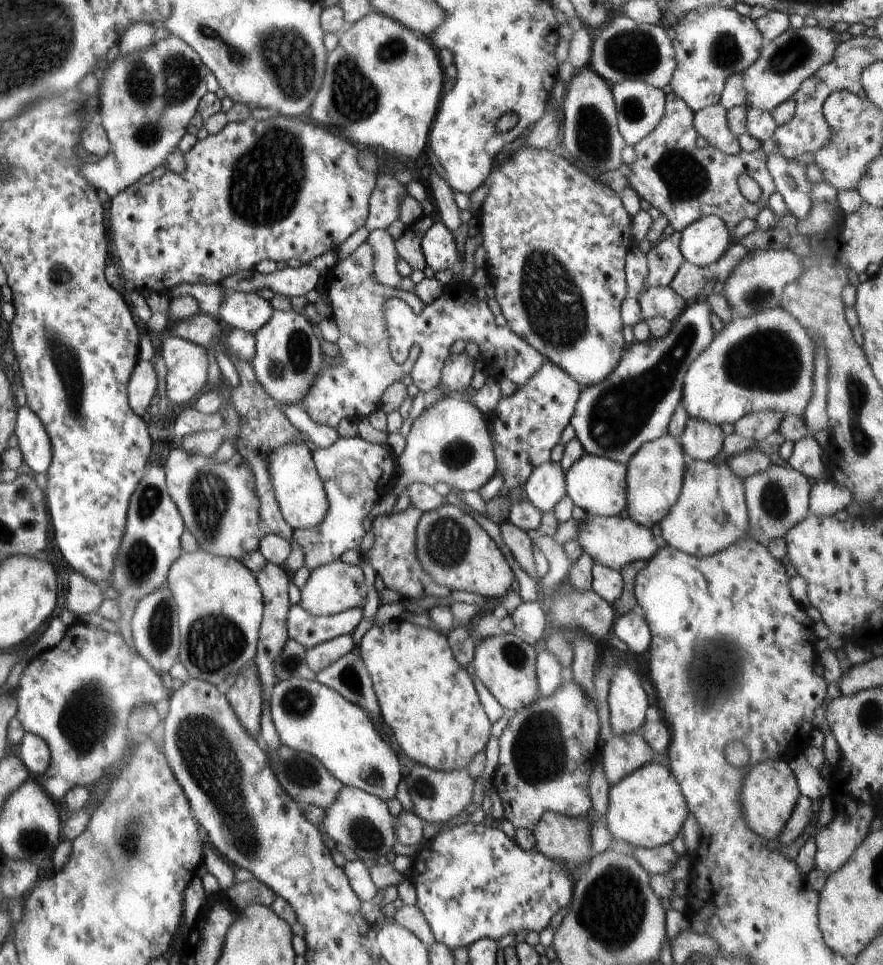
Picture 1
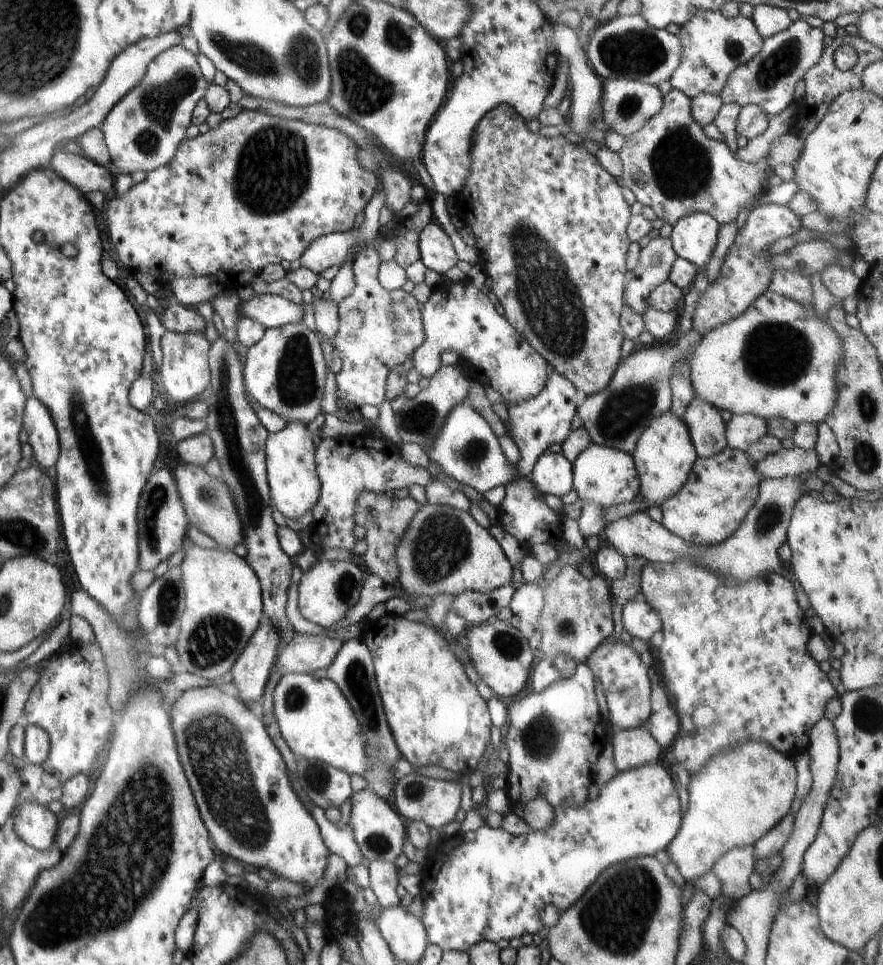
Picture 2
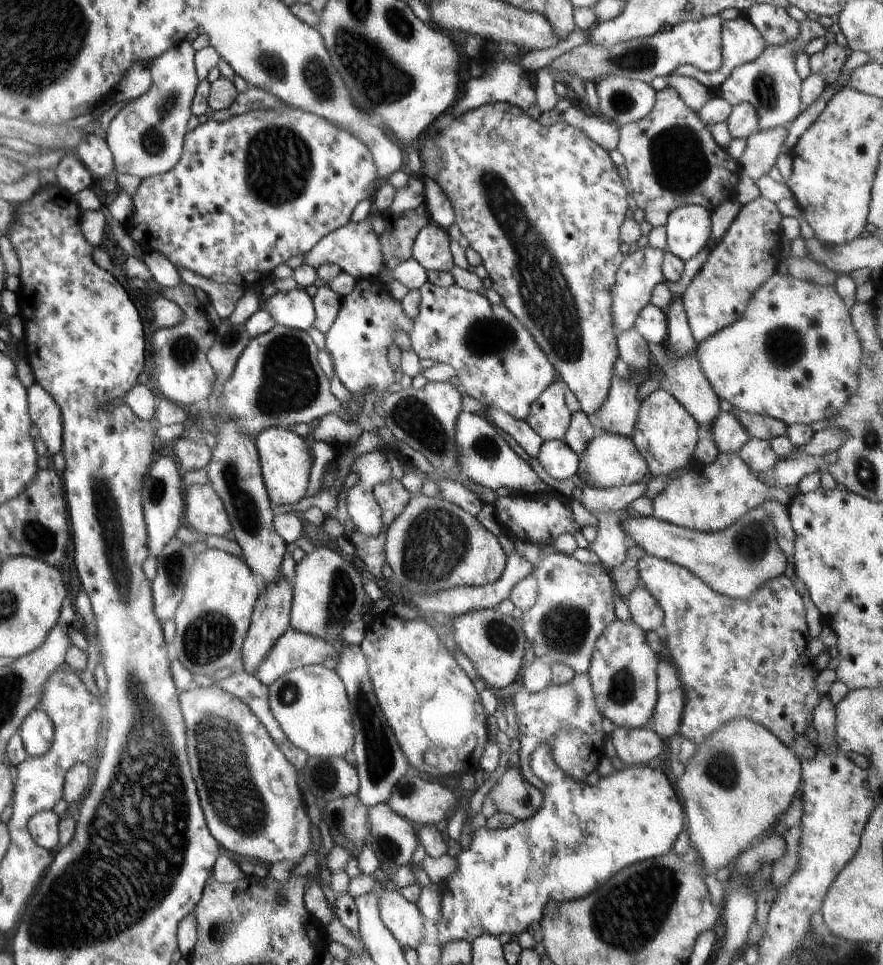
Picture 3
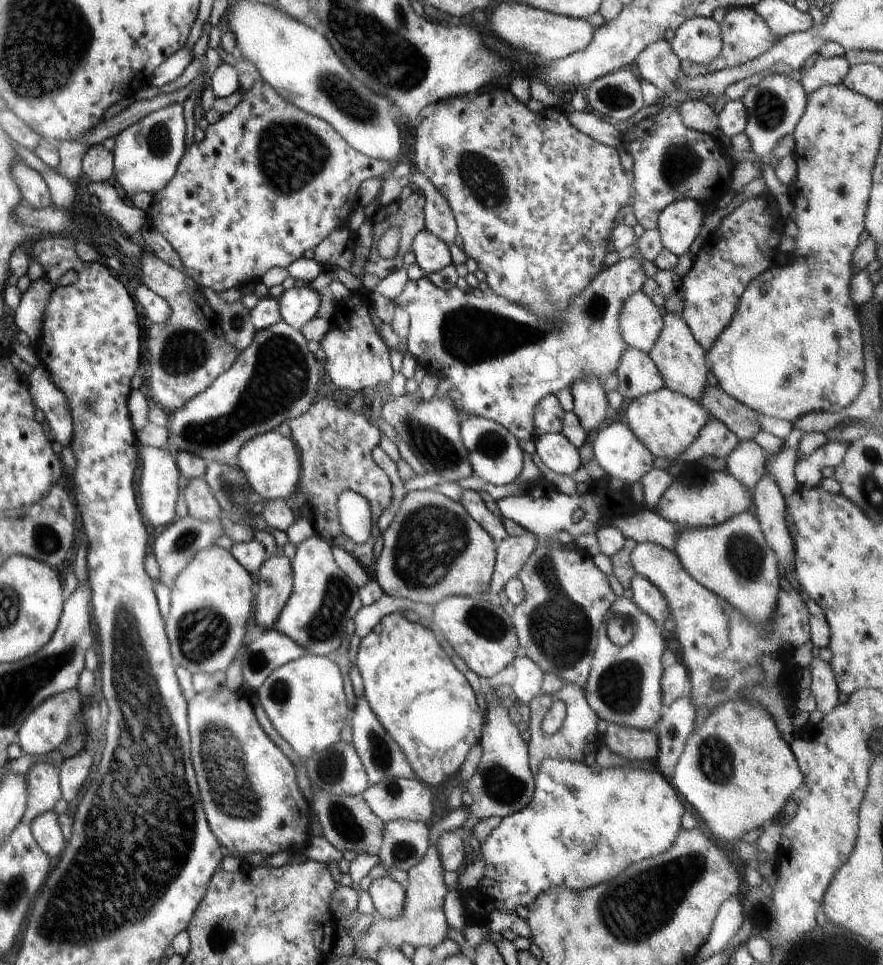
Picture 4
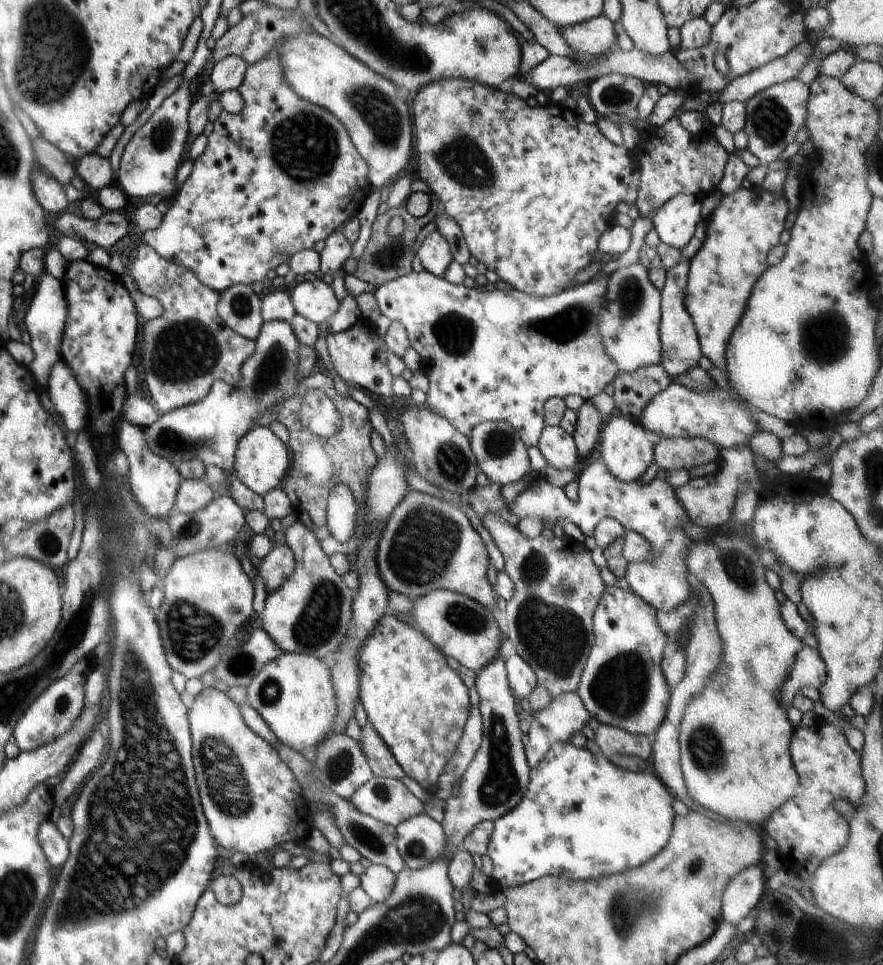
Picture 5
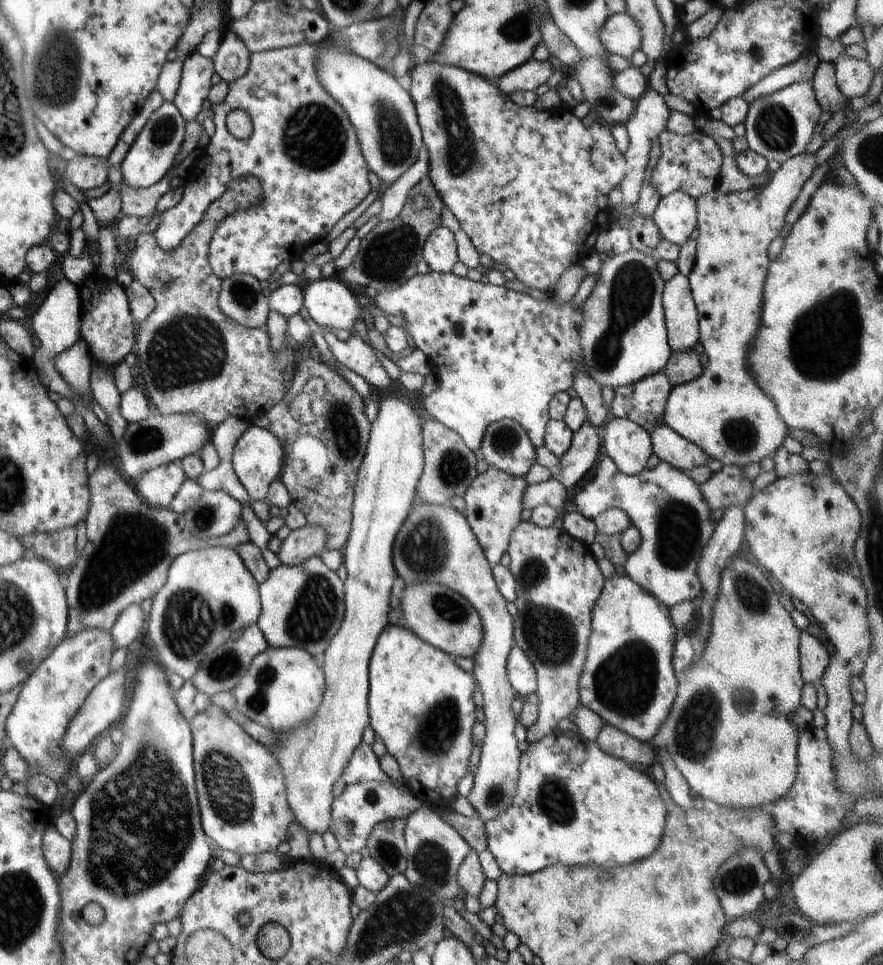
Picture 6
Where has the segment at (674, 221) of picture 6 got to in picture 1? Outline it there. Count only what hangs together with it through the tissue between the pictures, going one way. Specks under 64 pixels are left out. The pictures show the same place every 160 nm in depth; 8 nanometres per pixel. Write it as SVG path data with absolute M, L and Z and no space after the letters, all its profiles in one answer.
M714 215L704 216L680 232L680 252L695 266L715 264L732 243L724 222Z

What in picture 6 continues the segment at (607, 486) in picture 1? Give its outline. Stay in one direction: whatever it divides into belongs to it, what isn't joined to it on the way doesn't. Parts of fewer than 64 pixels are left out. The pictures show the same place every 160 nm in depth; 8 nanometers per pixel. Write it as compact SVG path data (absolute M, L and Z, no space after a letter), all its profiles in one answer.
M612 418L601 430L604 450L627 476L640 474L647 469L647 462L653 453L650 433L632 420Z

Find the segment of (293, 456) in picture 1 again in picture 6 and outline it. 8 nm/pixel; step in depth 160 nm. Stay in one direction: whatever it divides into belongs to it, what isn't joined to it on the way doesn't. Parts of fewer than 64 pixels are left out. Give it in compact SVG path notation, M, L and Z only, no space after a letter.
M252 424L236 442L232 452L232 466L241 486L255 504L262 504L267 498L268 488L281 476L284 452L278 438L270 432Z

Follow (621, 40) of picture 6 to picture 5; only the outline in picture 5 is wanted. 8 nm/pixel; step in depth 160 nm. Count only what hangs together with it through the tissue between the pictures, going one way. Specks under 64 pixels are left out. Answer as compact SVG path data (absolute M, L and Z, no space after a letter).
M603 15L584 22L584 24L559 28L559 30L560 34L564 34L566 44L574 52L580 52L580 54L606 55L618 47L615 24Z

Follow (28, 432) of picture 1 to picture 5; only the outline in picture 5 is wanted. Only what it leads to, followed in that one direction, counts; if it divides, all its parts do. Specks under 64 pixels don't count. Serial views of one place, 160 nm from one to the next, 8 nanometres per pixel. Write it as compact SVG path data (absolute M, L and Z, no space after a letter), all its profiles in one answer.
M60 359L52 366L48 386L42 390L50 394L50 400L56 412L62 416L68 432L78 434L84 430L88 420L88 402L64 360Z

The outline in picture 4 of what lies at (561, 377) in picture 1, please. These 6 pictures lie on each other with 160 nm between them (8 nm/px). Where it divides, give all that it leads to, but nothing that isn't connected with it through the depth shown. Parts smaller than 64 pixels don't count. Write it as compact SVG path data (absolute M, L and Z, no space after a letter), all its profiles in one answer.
M550 394L542 398L536 405L534 413L535 438L546 433L561 433L564 415L565 411L556 395Z

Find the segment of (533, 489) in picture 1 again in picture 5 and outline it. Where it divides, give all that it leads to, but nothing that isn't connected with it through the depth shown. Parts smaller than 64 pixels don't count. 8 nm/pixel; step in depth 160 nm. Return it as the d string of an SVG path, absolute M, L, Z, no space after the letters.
M545 426L540 434L538 450L548 465L556 470L576 470L579 464L573 436L560 426Z

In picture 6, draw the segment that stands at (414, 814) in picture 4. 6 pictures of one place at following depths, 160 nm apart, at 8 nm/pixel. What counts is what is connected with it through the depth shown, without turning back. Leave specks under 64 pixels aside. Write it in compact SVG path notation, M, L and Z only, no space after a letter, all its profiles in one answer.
M364 780L347 785L344 792L335 798L329 831L338 839L339 850L348 856L354 852L361 852L376 824L388 820L407 820L421 805L422 800L411 790L400 792L389 780L381 782Z

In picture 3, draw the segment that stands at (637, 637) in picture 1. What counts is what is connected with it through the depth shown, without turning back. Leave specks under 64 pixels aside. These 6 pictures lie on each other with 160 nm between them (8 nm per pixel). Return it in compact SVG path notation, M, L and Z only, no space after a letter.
M642 584L629 594L627 600L631 619L646 633L662 626L664 611Z

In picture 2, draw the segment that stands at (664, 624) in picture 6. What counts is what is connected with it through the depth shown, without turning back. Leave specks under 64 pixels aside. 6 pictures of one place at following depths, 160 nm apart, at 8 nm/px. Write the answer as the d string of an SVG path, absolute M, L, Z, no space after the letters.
M619 639L615 644L596 647L585 663L602 683L612 729L633 729L646 724L651 713L652 687L647 675L648 668L642 664L636 652Z

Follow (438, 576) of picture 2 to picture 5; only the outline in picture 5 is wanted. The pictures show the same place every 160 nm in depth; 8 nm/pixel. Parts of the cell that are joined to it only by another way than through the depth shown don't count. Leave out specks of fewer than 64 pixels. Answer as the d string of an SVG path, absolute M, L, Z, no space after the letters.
M408 491L378 542L378 572L390 590L414 602L435 589L447 589L482 604L494 614L496 598L487 578L491 564L482 538L459 508L428 494Z

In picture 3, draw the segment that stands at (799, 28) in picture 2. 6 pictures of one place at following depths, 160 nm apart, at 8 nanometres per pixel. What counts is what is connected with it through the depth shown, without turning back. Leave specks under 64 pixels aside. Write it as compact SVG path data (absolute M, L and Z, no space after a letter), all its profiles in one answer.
M804 19L800 21L799 33L795 39L778 46L766 46L756 60L737 66L730 76L715 91L715 96L735 107L742 103L752 105L759 116L759 130L788 126L803 111L801 103L801 80L794 60L814 38L824 36L827 28L820 23Z

